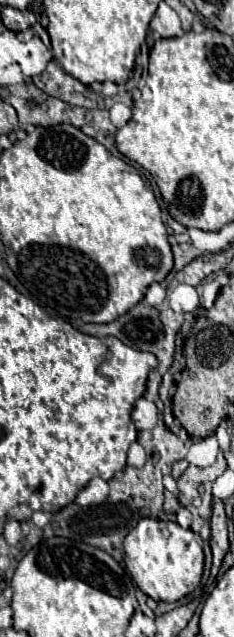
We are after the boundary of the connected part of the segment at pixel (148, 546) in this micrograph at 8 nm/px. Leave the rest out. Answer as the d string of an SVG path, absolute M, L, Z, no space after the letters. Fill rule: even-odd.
M141 518L125 536L125 566L135 584L153 600L177 602L191 594L203 576L203 548L191 530L183 530L177 522L159 518Z

